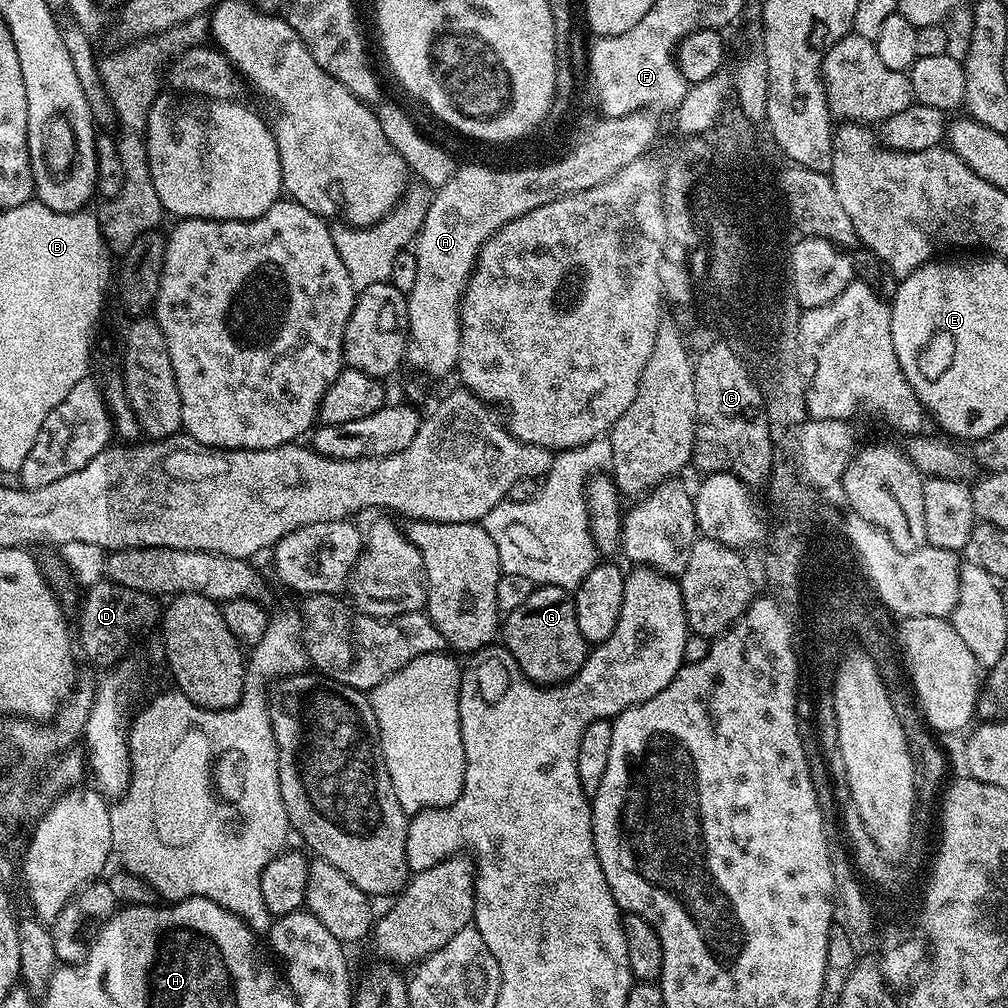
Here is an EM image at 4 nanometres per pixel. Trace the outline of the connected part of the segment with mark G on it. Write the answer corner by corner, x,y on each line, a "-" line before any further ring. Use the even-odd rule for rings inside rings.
553,584
533,587
530,598
526,598
518,610
503,617
502,644
516,659
525,676
533,684
541,686
563,684
571,676
576,676
584,665
584,657
590,651
589,645
582,638
582,630
578,630
574,599
569,589

